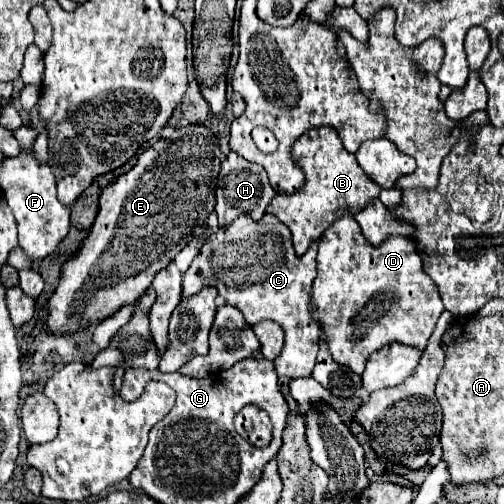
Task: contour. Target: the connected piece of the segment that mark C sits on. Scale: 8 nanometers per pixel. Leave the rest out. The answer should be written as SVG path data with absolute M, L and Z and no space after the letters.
M273 214L261 220L239 216L229 226L219 228L215 238L207 240L183 274L183 294L199 294L205 286L215 286L227 304L239 308L253 326L261 320L273 320L284 330L285 341L279 358L273 362L279 376L311 376L319 350L319 322L313 318L311 284L317 272L317 242L305 256L295 256L291 232Z

